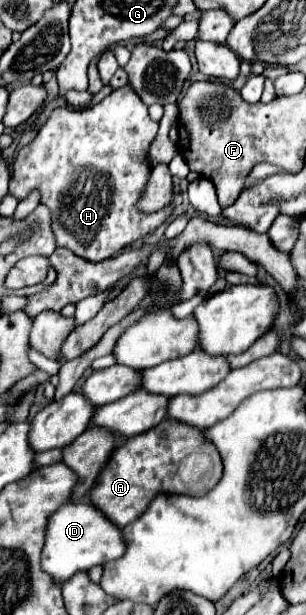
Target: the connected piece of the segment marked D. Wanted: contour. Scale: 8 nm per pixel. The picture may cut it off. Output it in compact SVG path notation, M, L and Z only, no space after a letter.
M71 503L55 511L49 519L47 539L41 555L43 571L53 575L57 583L65 583L77 571L89 571L95 565L105 565L113 559L119 559L125 553L125 539L119 527L113 527L101 511L93 507L93 503Z

